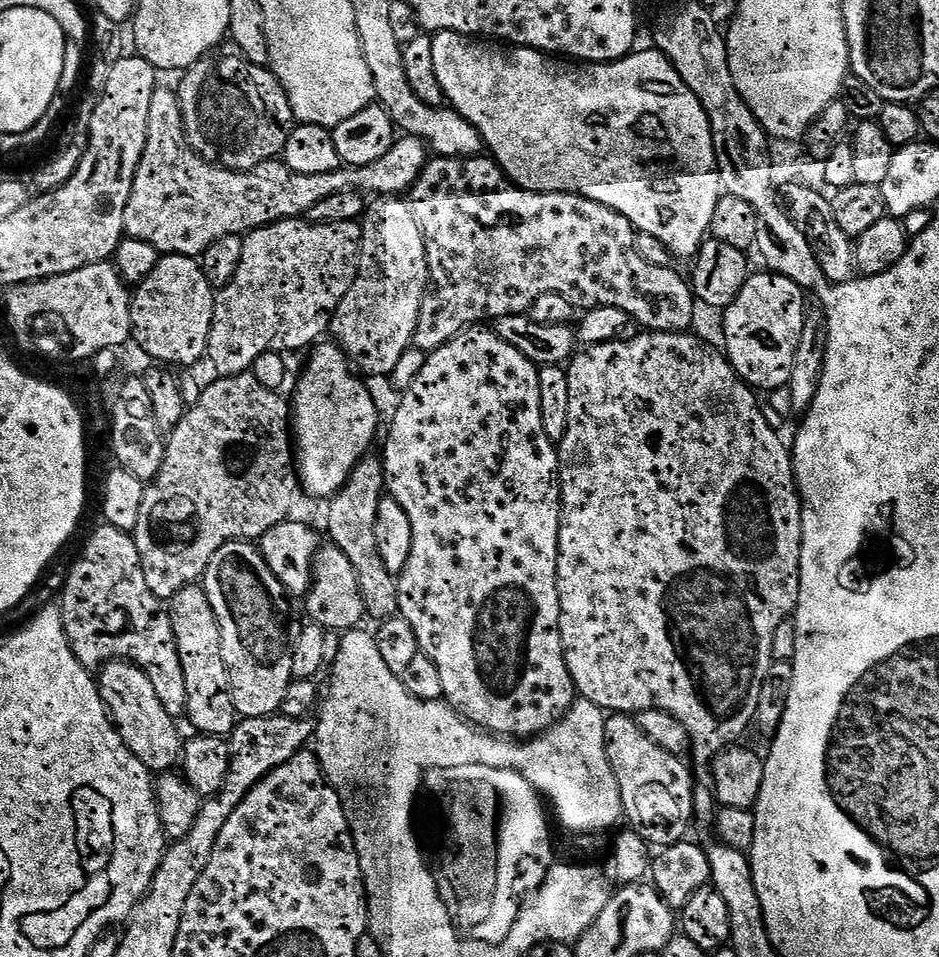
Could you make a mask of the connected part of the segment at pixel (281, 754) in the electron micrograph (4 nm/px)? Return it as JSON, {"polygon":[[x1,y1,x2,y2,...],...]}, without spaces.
{"polygon":[[259,716,258,718,243,717,237,721,228,737,228,772,224,784,232,784,232,780,244,780,240,784,240,796,232,800,232,812,243,802,246,794,262,780,273,768,289,761,294,754,303,751,315,737,316,723,313,719,290,719,288,716]]}

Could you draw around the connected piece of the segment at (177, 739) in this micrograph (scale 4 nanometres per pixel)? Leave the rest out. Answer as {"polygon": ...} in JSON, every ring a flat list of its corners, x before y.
{"polygon":[[110,660,99,669,98,683,100,686,100,697,106,707,108,715,112,717,113,724,116,725,116,732,122,738,122,742,142,762,153,774,168,774,172,768,181,763,182,760,182,735,176,729,177,721,170,714,166,714,166,706,158,698,150,678,145,674,143,668,133,664,131,660]]}

